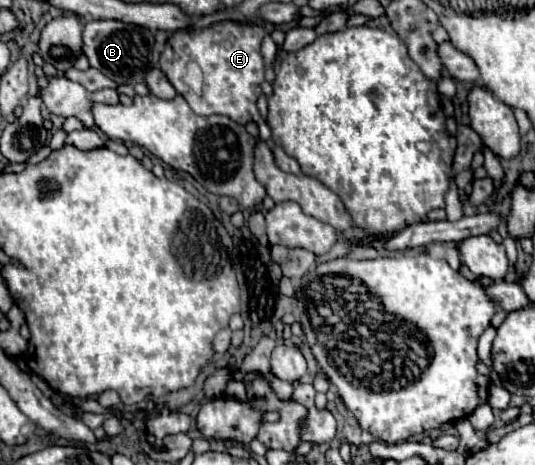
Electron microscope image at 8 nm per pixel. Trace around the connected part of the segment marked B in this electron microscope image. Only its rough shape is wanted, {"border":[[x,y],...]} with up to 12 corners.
{"border":[[89,21],[83,53],[119,85],[159,63],[149,29]]}

